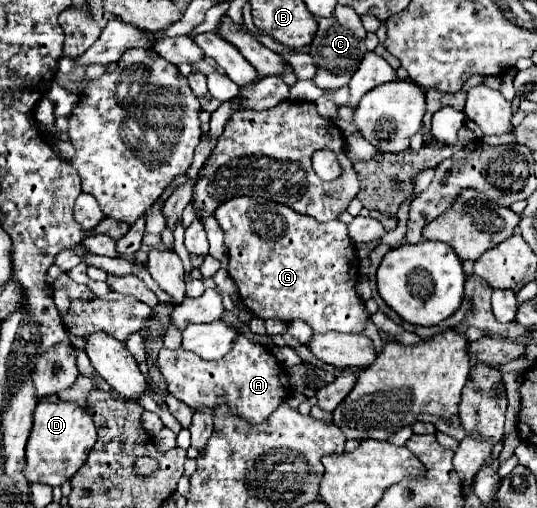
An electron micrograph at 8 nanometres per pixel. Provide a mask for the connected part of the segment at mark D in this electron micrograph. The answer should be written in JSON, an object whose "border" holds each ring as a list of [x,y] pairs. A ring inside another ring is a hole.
{"border":[[[40,402],[34,410],[34,424],[30,430],[30,438],[26,444],[26,480],[62,486],[68,482],[84,464],[92,446],[96,444],[96,426],[86,410],[72,402]]]}

